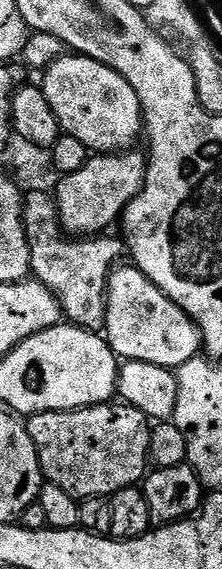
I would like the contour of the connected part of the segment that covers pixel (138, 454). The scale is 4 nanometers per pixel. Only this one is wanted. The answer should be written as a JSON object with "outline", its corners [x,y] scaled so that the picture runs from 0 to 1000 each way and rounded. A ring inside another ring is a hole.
{"outline":[[[559,708],[414,712],[387,719],[324,719],[297,726],[158,726],[126,735],[122,752],[176,800],[185,828],[216,851],[284,856],[302,870],[378,877],[387,873],[505,873],[559,859],[640,851],[676,822],[671,780],[680,779],[680,742],[644,722]]]}

